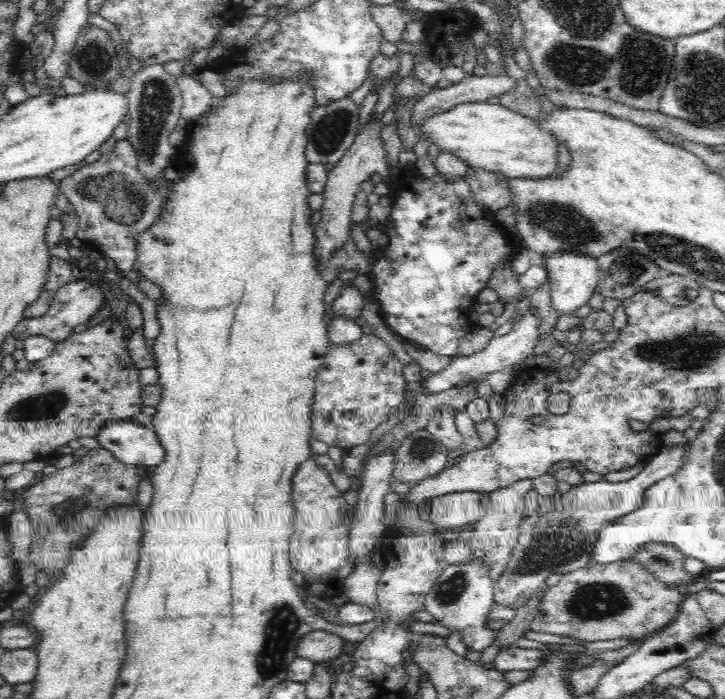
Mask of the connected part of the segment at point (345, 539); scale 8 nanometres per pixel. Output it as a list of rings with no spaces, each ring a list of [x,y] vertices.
[[[310,457],[292,478],[294,532],[289,540],[290,565],[304,576],[308,596],[332,600],[345,593],[346,579],[355,571],[350,559],[350,531],[353,507],[346,503],[343,492],[337,490],[328,473]]]

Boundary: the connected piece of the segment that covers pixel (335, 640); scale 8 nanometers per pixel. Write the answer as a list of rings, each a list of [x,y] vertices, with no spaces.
[[[322,630],[310,631],[296,646],[296,656],[323,664],[341,654],[342,642],[344,639],[339,635]]]

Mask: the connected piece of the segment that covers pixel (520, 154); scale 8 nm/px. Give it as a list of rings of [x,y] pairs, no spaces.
[[[484,101],[470,104],[457,104],[442,114],[433,114],[420,124],[420,132],[428,134],[441,152],[450,152],[460,157],[467,165],[483,168],[490,172],[498,172],[509,179],[527,178],[528,180],[544,180],[558,168],[558,147],[556,140],[547,131],[543,131],[531,118],[522,116],[512,109],[499,104]]]

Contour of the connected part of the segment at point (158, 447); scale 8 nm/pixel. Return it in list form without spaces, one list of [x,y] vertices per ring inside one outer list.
[[[132,418],[108,420],[94,439],[118,462],[137,465],[142,470],[158,466],[164,458],[164,447],[154,429],[144,427]]]

